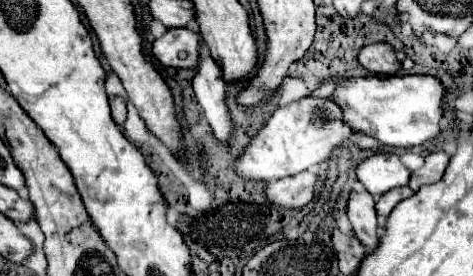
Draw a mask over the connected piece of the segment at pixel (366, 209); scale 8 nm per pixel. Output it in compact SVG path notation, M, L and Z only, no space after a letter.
M352 193L348 201L348 219L354 225L354 235L360 239L360 243L374 251L378 247L378 221L376 221L376 209L374 199L370 193Z

